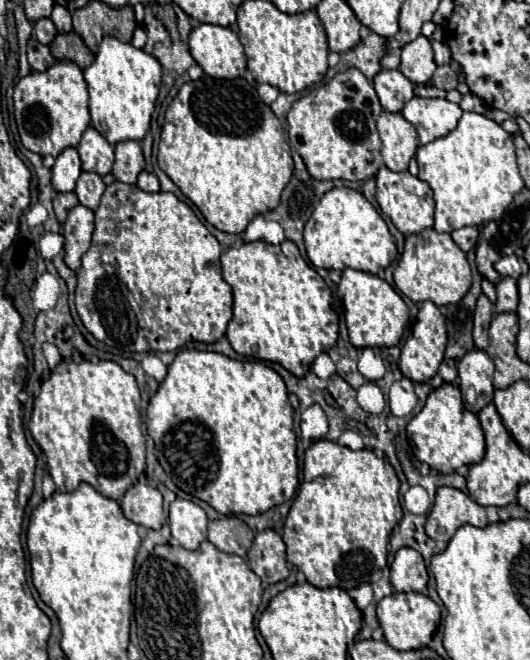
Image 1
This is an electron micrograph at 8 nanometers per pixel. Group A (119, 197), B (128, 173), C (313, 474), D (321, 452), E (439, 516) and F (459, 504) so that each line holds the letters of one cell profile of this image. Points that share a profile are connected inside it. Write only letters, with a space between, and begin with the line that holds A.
A
B
C D
E F

